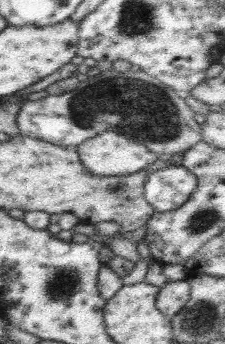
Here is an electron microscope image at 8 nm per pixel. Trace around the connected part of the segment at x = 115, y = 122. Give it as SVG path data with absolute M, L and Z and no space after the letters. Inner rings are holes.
M112 68L101 71L93 77L83 77L74 90L63 94L48 95L35 102L23 102L16 121L21 135L41 138L42 141L56 143L57 146L62 147L75 148L87 141L87 138L93 138L105 131L123 134L127 139L140 143L158 155L185 152L202 140L201 119L185 103L184 95L178 94L173 88L169 88L143 70L131 69L119 72Z

